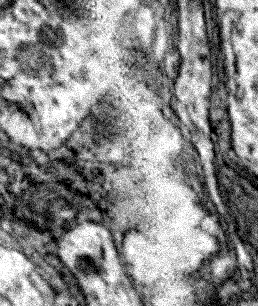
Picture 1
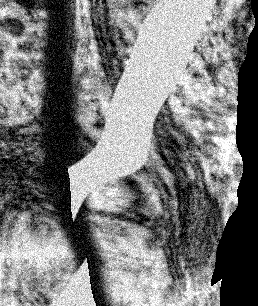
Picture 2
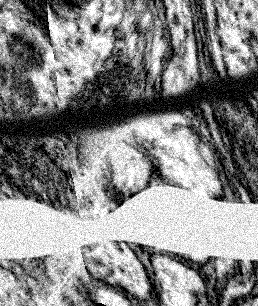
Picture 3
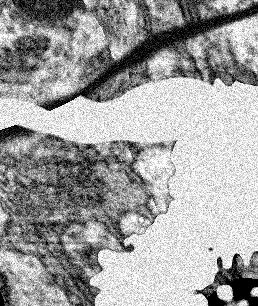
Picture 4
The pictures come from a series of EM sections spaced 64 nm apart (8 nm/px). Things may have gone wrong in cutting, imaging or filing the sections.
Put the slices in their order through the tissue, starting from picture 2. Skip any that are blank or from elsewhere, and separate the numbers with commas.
2, 4, 1, 3

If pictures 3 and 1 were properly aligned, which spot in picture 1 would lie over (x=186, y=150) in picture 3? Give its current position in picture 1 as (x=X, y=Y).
(x=188, y=229)

